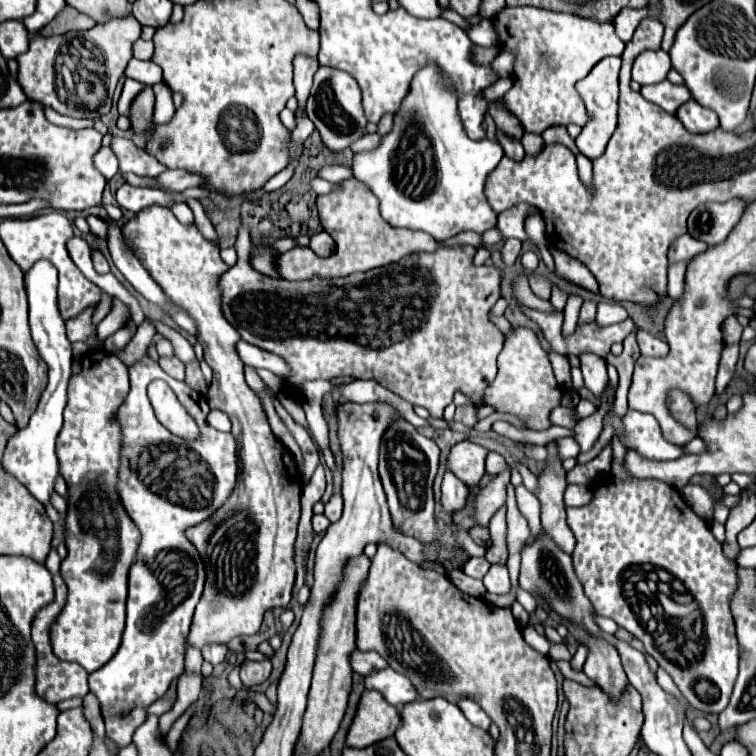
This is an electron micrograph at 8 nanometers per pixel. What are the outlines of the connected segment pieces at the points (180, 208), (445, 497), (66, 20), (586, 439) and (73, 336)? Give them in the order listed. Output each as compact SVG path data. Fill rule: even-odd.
M179 203L179 205L173 205L173 215L181 221L181 223L185 223L185 225L191 225L193 223L193 213L191 213L191 209L185 205L185 203Z
M445 473L443 485L441 485L441 507L447 515L455 515L459 513L469 497L469 489L453 475L453 473Z
M65 7L53 21L51 25L43 27L41 35L61 35L61 33L67 33L67 31L85 31L85 29L91 29L95 27L95 21L91 21L91 17L87 15L81 15L77 9L73 7Z
M606 387L602 394L599 409L597 409L593 415L581 419L581 421L577 423L577 427L573 429L573 431L575 431L575 439L577 439L579 445L581 445L581 451L589 451L589 449L593 447L593 443L597 441L597 437L599 437L599 433L601 433L601 429L603 429L603 419L605 419L605 415L607 415L607 409L609 409L609 407L607 404Z
M93 307L87 309L87 311L83 311L81 317L77 315L75 319L67 321L67 339L71 343L75 343L75 341L85 341L89 345L95 345L97 343L95 331L91 327L91 315L93 315Z

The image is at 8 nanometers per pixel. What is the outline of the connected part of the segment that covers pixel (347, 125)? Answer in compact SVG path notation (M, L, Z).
M331 67L317 69L311 97L307 101L307 115L311 117L317 131L321 133L323 143L333 151L341 151L365 135L367 119L361 107L361 89L353 77L349 77L339 69L331 69Z

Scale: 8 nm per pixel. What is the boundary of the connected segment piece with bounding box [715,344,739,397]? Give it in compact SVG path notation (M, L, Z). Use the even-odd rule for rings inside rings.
M739 344L725 345L721 359L719 359L719 373L717 373L717 393L715 397L721 397L721 393L725 391L727 383L733 379L733 371L735 371L735 363L739 357Z

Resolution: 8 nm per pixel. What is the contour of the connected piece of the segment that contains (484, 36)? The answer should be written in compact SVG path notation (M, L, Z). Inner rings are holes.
M483 19L481 23L477 25L469 25L469 29L465 29L469 39L475 43L475 45L481 45L481 47L493 47L495 41L497 41L497 33L491 25L489 19Z

